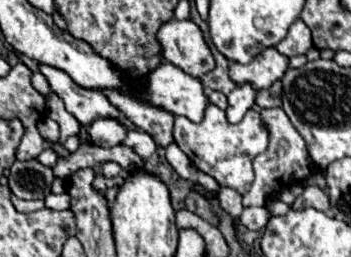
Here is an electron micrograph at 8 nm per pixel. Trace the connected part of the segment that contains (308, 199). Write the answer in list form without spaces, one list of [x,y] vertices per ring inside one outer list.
[[[307,185],[303,193],[294,201],[291,208],[293,208],[293,210],[301,210],[306,207],[327,212],[327,210],[329,210],[329,198],[327,198],[327,194],[325,194],[321,188]]]

